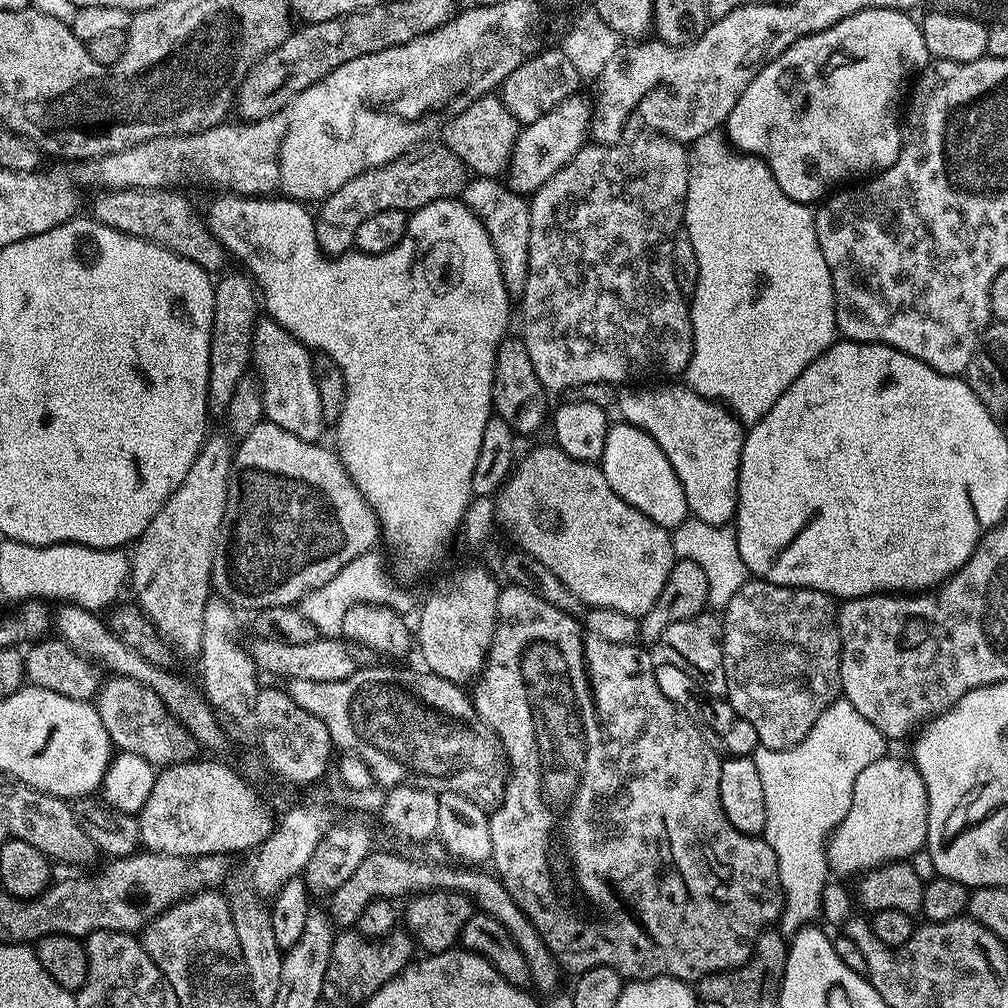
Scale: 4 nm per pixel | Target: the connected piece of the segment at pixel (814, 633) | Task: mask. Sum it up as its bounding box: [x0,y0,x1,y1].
[723,578,841,750]

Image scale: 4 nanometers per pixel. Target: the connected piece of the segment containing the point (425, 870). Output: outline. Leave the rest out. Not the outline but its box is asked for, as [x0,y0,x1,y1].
[330,850,562,993]

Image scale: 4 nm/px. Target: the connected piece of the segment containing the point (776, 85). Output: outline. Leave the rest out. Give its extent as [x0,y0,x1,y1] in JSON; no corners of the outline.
[726,8,930,206]

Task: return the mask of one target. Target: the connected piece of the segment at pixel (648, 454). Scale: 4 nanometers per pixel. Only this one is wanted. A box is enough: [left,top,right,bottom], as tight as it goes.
[598,423,689,530]

